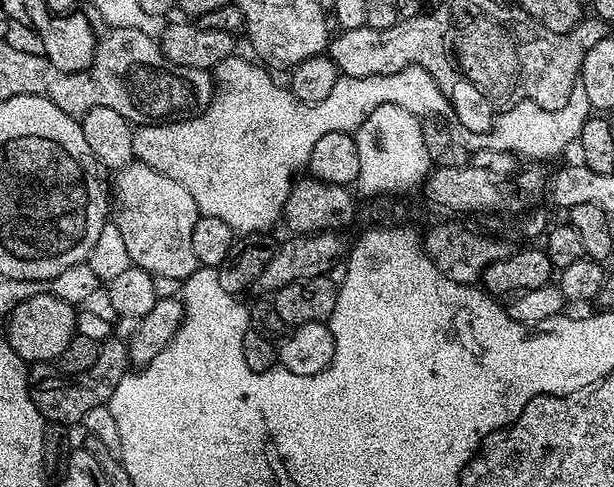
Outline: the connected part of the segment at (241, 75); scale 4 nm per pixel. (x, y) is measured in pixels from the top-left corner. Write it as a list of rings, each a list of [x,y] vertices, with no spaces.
[[[229,55],[213,68],[212,79],[217,91],[205,109],[199,110],[193,117],[183,118],[186,119],[183,123],[158,121],[150,125],[154,127],[139,126],[132,137],[132,149],[137,162],[156,169],[164,177],[172,177],[172,181],[180,181],[180,185],[192,193],[192,201],[196,201],[201,214],[220,217],[220,221],[224,221],[224,225],[228,225],[235,233],[266,233],[277,219],[279,222],[283,218],[288,193],[299,174],[297,171],[309,164],[312,149],[320,137],[333,131],[357,131],[368,113],[372,113],[372,109],[380,109],[380,105],[400,105],[400,109],[408,109],[408,113],[424,117],[424,91],[428,91],[430,101],[450,105],[439,80],[427,68],[417,65],[397,71],[395,75],[363,79],[340,77],[324,101],[305,103],[296,98],[289,86],[282,84],[281,87],[265,66],[257,62],[249,63],[241,59],[240,55]]]

